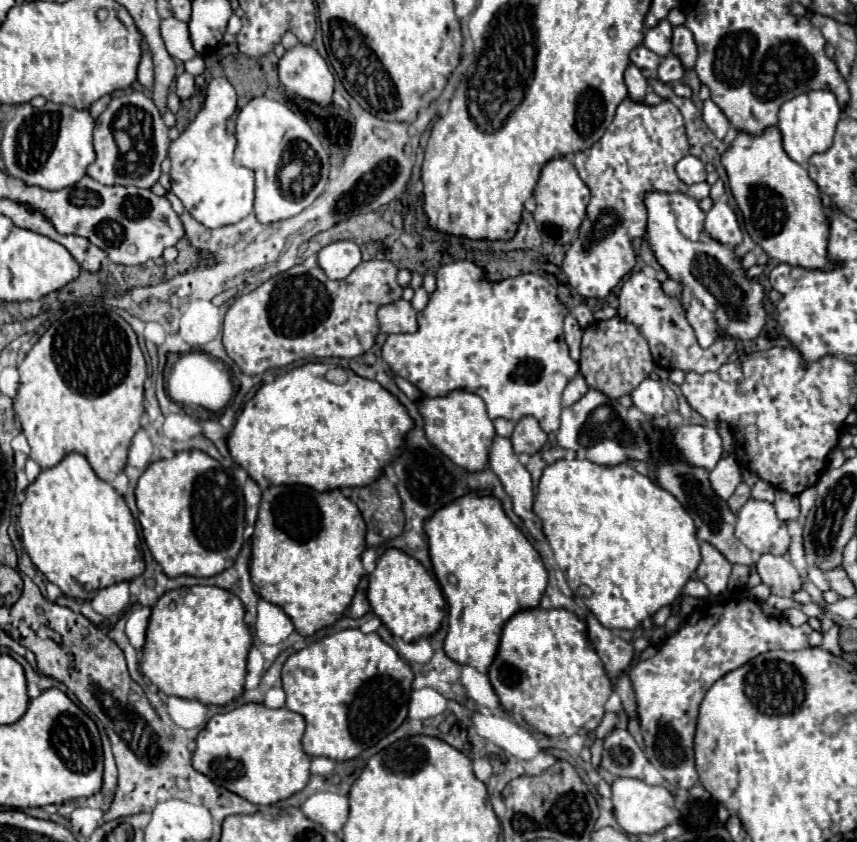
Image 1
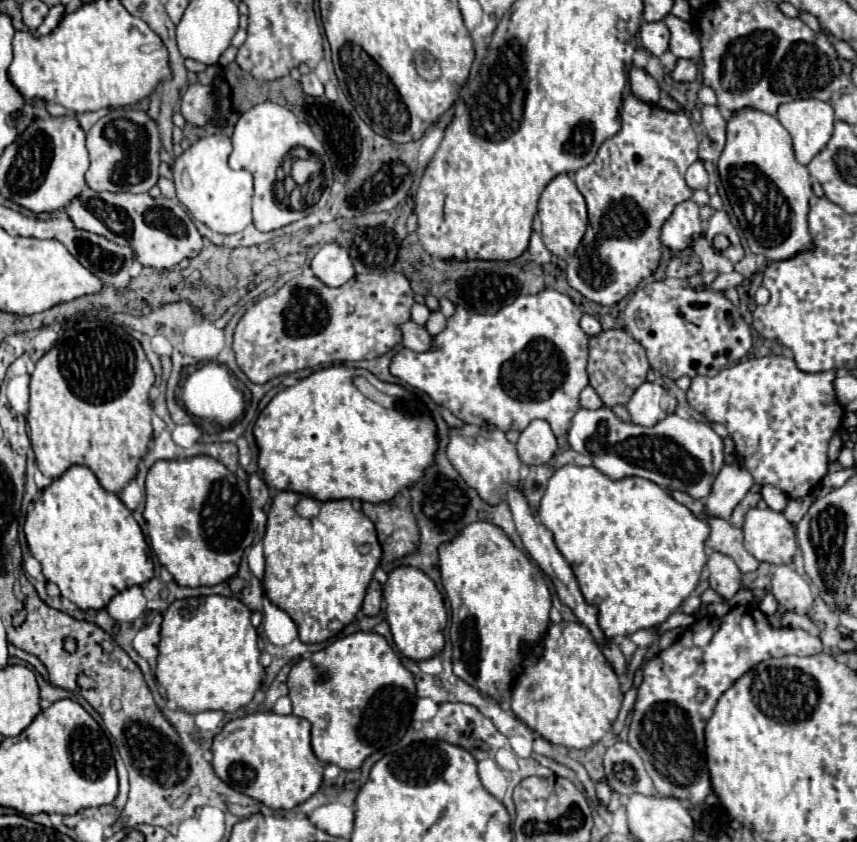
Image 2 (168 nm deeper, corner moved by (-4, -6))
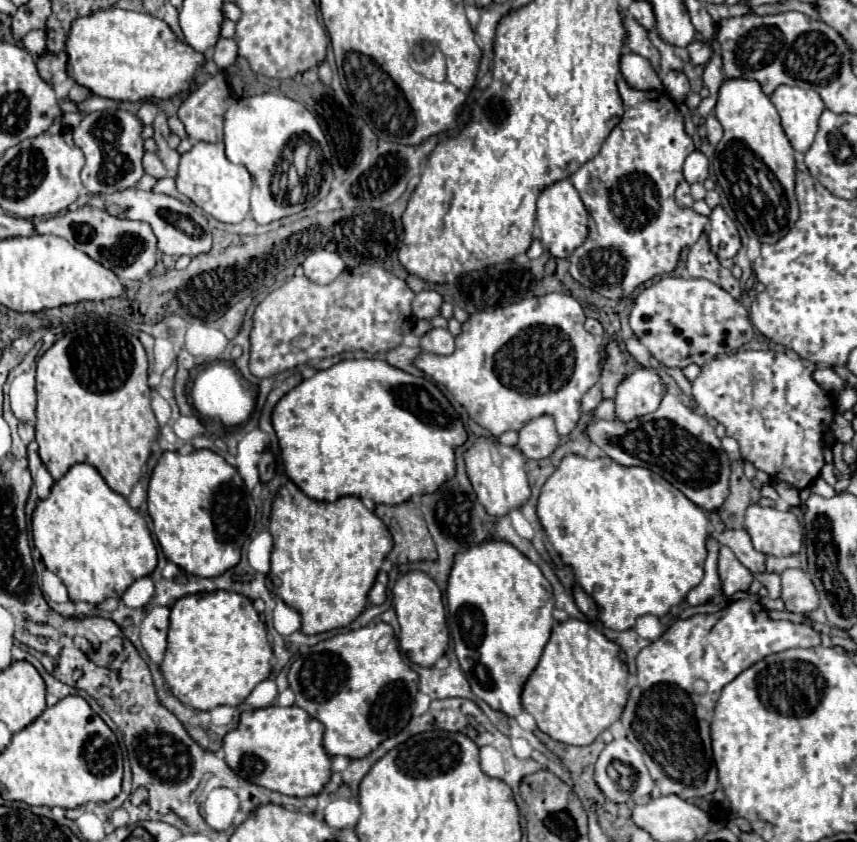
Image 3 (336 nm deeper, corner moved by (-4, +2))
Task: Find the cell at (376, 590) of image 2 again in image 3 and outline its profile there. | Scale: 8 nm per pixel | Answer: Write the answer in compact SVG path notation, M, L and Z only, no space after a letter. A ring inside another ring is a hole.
M380 572L376 578L376 584L372 586L372 590L368 594L370 604L382 604L386 600L386 586L388 586L388 574Z

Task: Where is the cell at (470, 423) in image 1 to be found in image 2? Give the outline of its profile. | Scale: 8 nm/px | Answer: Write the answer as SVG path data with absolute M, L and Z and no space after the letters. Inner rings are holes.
M464 424L462 428L450 428L446 456L458 470L458 474L464 478L464 482L490 504L498 504L504 498L504 494L500 494L502 484L516 486L520 480L518 470L522 462L518 460L514 444L510 444L504 432L498 428L480 428L474 424Z

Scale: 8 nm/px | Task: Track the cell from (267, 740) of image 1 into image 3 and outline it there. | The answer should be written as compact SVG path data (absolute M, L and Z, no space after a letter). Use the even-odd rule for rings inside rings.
M268 706L242 712L236 730L224 736L224 760L244 780L286 796L316 796L330 780L330 756L322 746L324 726L298 706Z

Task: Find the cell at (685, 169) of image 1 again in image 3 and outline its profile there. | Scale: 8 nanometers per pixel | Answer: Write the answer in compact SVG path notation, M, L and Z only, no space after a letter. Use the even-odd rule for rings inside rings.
M694 150L686 162L684 162L684 178L692 184L692 182L704 182L708 178L708 158L700 152L700 150Z

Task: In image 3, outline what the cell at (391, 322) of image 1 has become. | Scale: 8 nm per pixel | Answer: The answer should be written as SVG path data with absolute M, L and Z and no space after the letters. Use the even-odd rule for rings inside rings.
M434 328L420 340L420 348L430 354L452 354L454 352L454 336L444 328Z

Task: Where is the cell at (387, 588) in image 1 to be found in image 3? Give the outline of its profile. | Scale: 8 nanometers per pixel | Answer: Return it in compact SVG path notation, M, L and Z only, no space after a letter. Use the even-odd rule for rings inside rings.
M414 570L414 572L402 574L396 580L392 588L392 596L394 596L394 610L400 622L400 650L414 664L434 666L434 662L446 652L450 642L450 634L446 626L446 610L442 604L440 588L428 574Z

